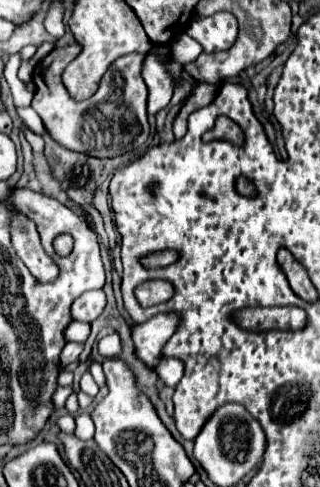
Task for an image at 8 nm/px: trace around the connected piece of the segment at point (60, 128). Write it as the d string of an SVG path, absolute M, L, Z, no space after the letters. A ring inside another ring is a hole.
M78 43L68 47L56 47L38 63L32 75L36 83L32 109L38 111L40 119L48 129L48 135L70 151L86 153L98 159L118 157L128 151L134 151L150 135L146 113L146 83L142 81L142 59L146 59L146 55L128 53L118 57L102 77L98 91L90 99L76 101L68 95L68 89L62 81L62 73L66 65L74 57L78 57L78 51Z

